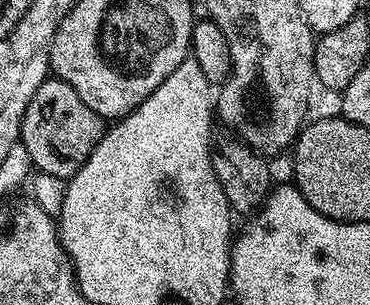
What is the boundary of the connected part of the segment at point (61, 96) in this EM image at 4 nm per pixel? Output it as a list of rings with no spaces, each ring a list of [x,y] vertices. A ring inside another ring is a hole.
[[[50,76],[37,88],[31,103],[27,103],[27,111],[23,115],[21,124],[20,143],[27,149],[32,168],[38,174],[68,179],[81,170],[83,163],[91,155],[91,151],[100,143],[106,128],[106,118],[91,111],[91,107],[87,107],[87,103],[83,103],[83,99],[79,99],[79,95],[75,95],[75,87],[71,87],[65,81],[60,81],[55,76]]]

